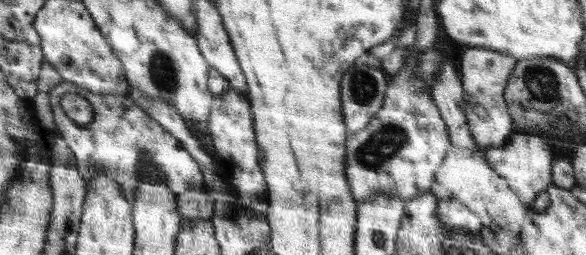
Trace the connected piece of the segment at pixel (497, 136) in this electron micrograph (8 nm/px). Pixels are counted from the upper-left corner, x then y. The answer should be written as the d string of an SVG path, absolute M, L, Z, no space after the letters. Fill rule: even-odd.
M469 47L458 61L462 77L462 89L465 90L466 117L471 138L482 151L490 147L505 145L513 135L513 118L507 110L503 91L507 81L513 76L518 60L506 53L491 48Z

